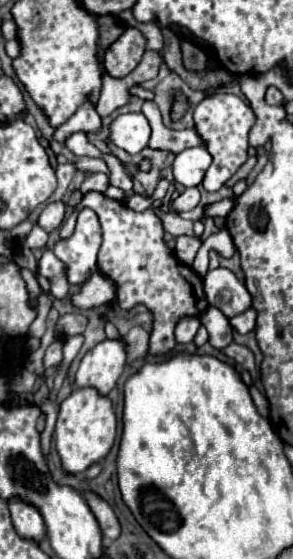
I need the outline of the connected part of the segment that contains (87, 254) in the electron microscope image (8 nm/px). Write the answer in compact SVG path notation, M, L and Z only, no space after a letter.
M92 209L80 211L74 233L54 245L54 253L64 261L64 275L70 285L80 287L96 269L96 253L102 243L102 229Z

